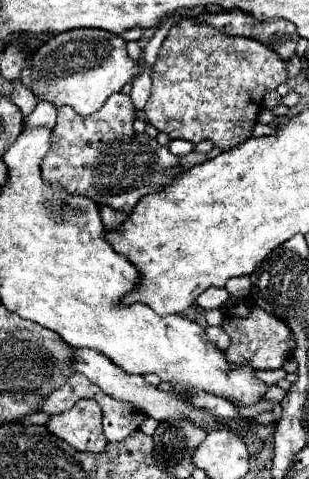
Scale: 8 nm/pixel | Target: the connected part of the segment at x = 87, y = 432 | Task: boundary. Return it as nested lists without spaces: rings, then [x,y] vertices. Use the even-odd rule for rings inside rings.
[[[81,400],[71,410],[53,416],[47,428],[81,452],[101,452],[107,444],[101,428],[101,406],[93,400]]]

